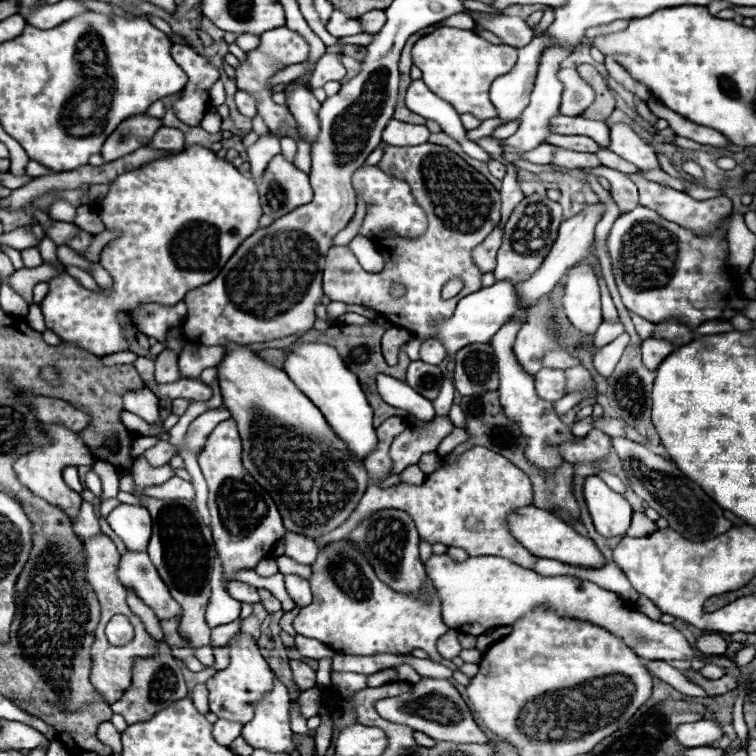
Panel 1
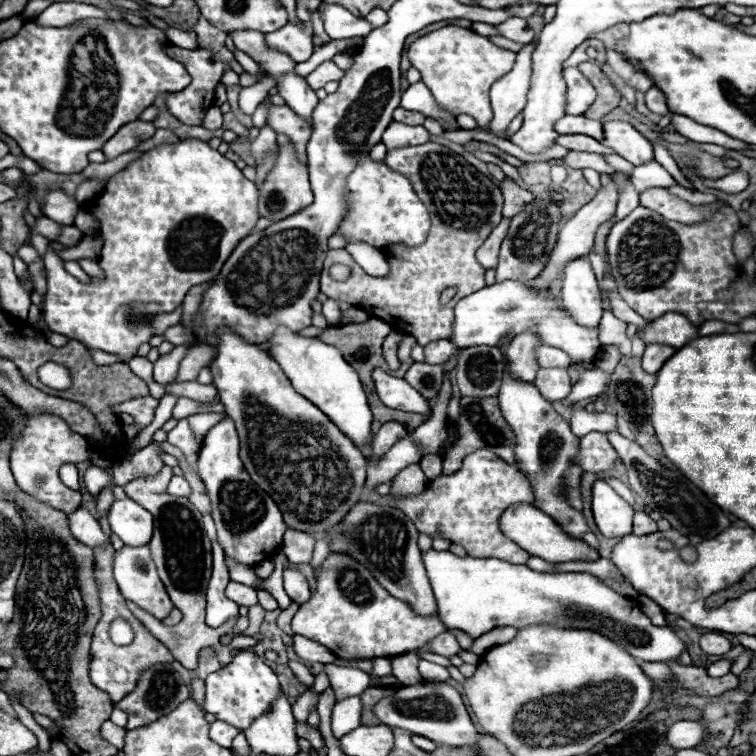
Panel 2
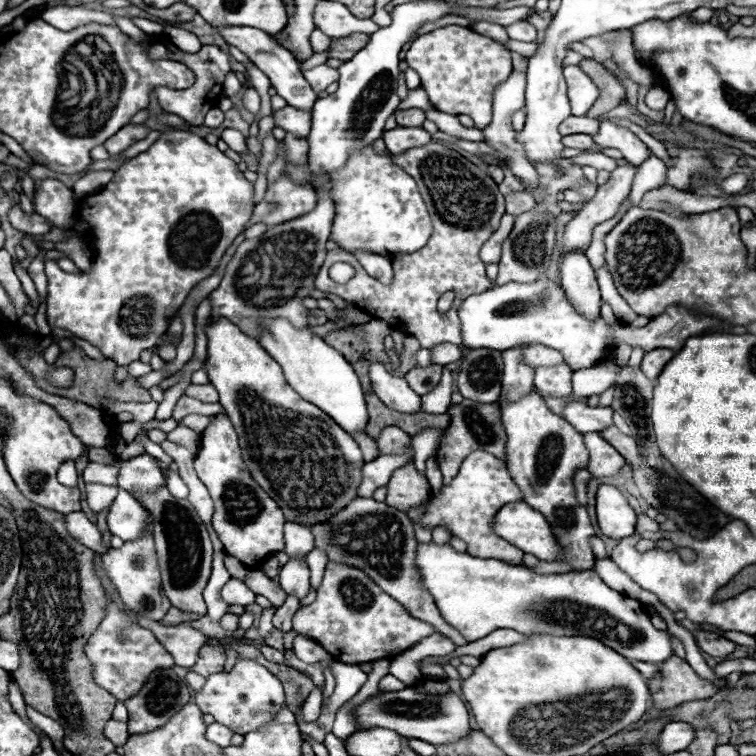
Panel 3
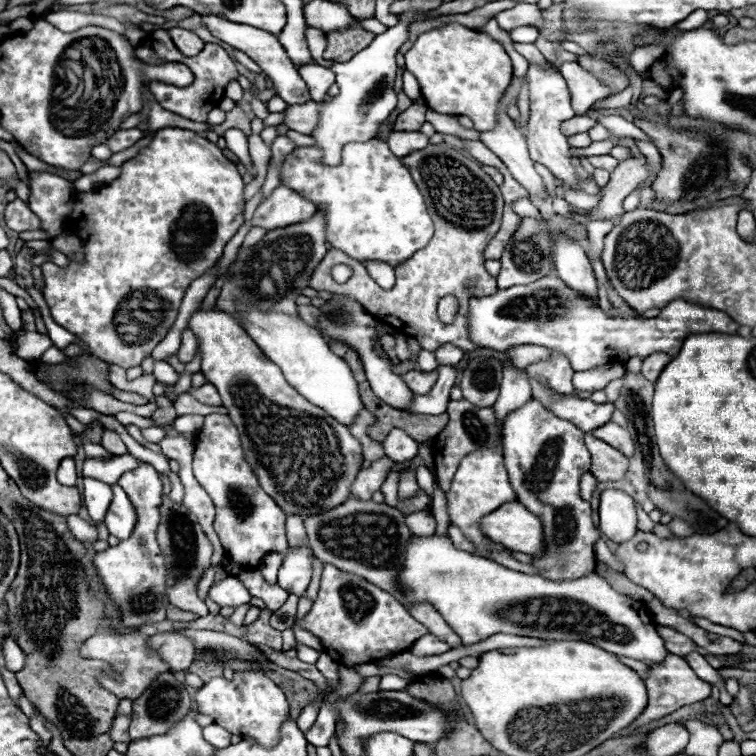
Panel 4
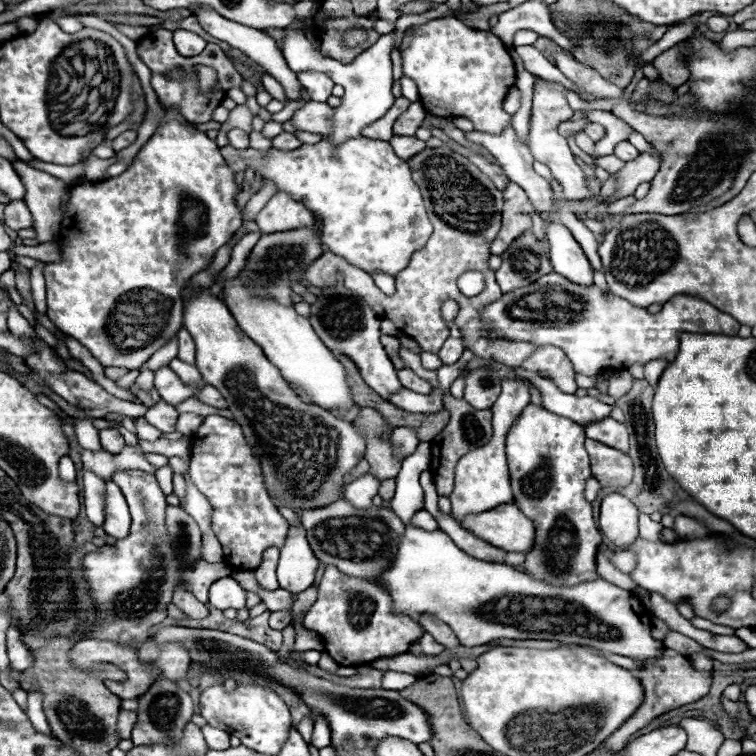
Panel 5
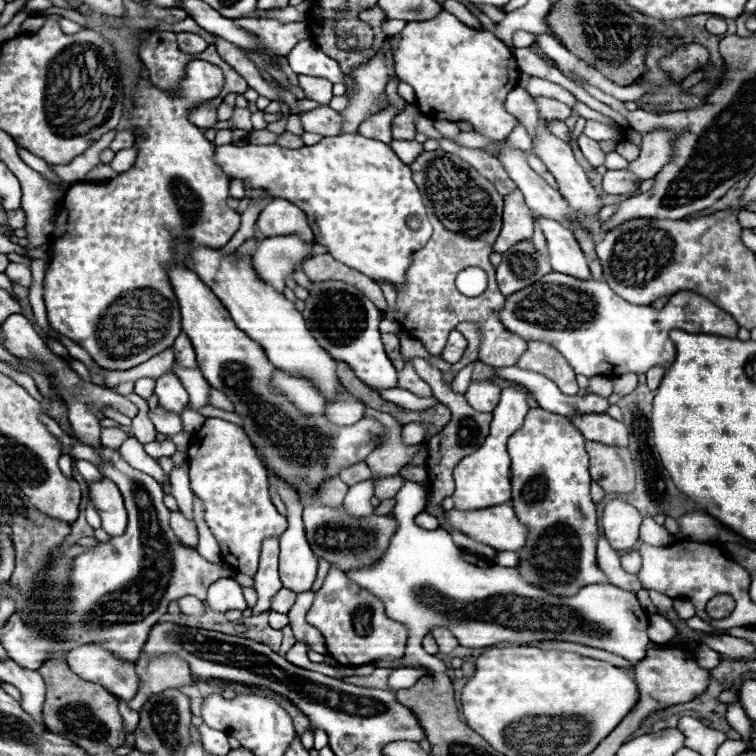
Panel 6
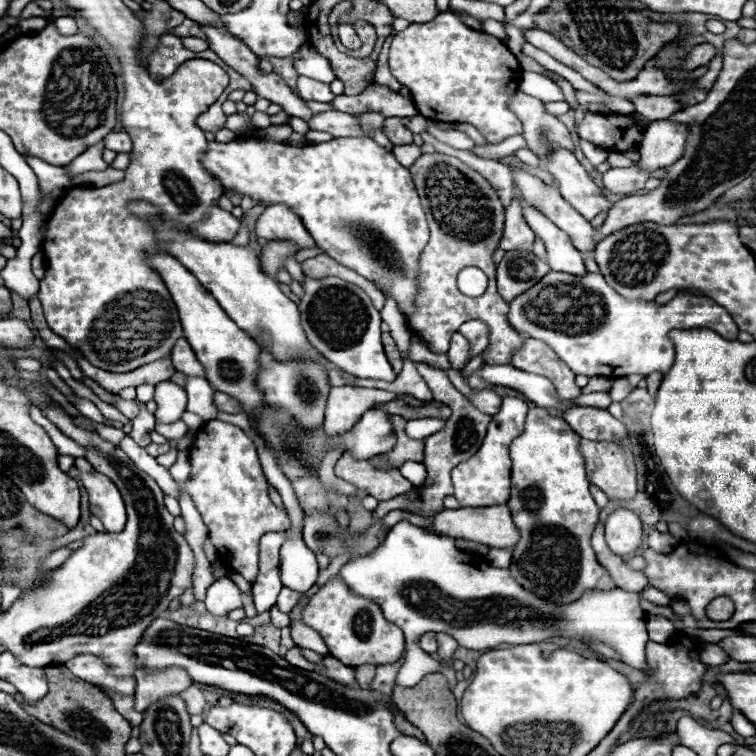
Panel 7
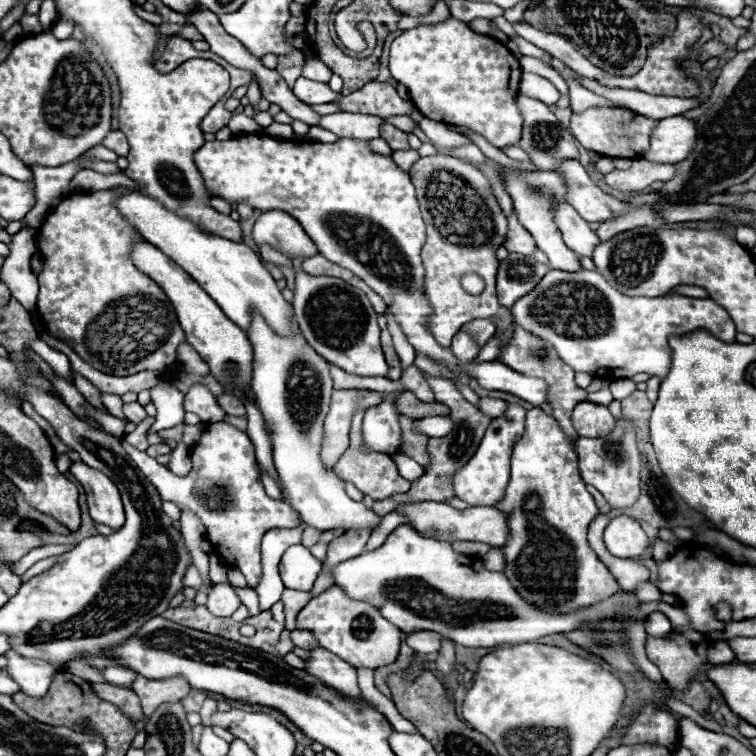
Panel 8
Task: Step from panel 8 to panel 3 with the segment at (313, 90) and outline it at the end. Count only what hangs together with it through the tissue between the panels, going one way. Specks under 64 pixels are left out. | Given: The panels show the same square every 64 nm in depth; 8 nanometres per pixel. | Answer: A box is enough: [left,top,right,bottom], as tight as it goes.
[302,64,338,94]

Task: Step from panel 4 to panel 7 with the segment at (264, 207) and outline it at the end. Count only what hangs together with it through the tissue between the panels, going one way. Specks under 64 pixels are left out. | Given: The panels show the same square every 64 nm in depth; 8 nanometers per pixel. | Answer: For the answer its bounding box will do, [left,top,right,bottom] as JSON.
[256,204,316,250]

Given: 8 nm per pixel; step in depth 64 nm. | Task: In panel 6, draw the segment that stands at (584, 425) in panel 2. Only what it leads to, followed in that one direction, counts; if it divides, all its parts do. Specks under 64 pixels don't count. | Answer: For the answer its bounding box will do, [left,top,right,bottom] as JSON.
[496,366,608,416]

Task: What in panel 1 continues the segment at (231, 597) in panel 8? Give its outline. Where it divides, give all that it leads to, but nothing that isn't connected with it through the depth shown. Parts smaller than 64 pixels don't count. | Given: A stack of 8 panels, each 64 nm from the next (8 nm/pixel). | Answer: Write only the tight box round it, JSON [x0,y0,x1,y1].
[228,580,260,604]

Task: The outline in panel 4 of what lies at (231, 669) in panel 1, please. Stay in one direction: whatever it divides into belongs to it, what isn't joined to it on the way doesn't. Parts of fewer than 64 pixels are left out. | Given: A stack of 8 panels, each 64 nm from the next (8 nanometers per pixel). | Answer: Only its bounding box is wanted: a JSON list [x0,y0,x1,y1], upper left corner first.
[196,670,288,748]

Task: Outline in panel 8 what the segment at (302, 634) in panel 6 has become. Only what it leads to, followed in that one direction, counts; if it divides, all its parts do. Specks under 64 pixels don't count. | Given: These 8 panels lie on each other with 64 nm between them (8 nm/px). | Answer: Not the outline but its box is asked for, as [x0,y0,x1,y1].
[292,630,318,650]

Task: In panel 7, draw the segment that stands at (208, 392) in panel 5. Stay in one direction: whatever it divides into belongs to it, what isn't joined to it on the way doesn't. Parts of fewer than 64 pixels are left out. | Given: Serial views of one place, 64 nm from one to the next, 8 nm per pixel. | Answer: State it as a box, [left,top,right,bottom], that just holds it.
[214,392,242,414]

